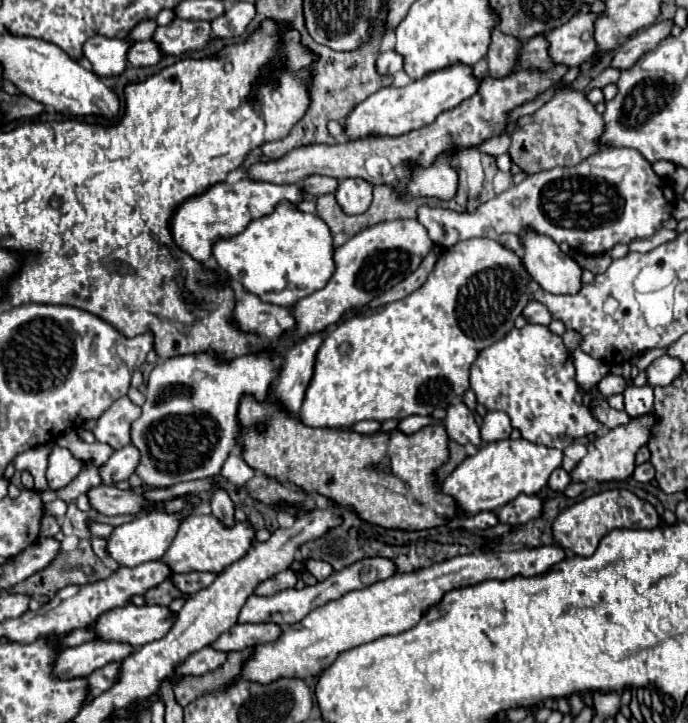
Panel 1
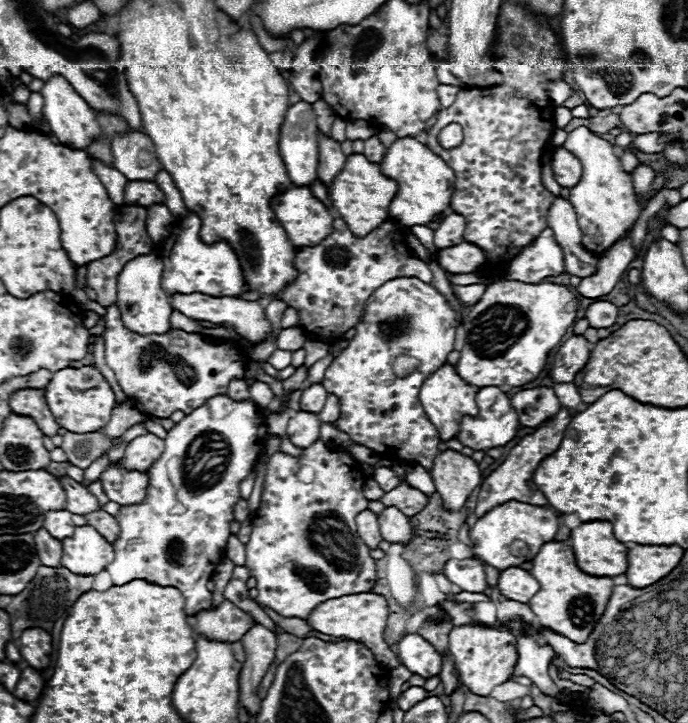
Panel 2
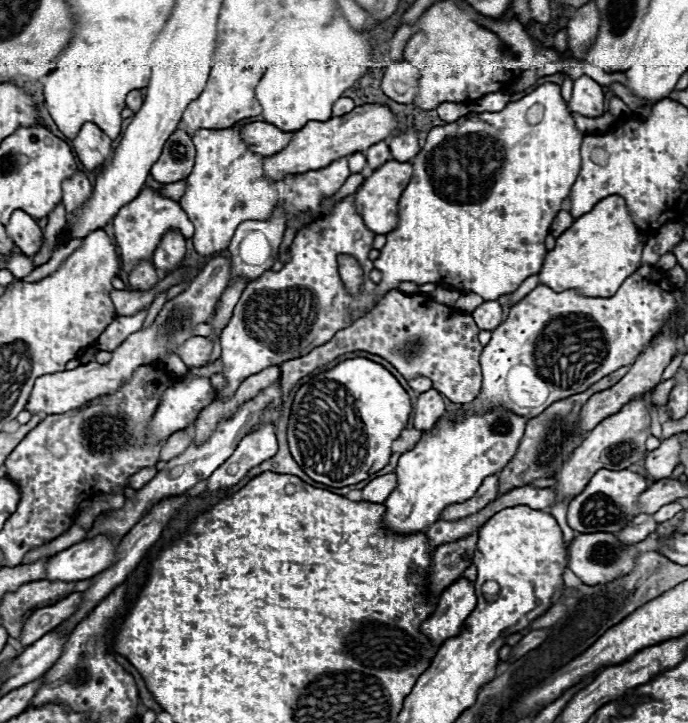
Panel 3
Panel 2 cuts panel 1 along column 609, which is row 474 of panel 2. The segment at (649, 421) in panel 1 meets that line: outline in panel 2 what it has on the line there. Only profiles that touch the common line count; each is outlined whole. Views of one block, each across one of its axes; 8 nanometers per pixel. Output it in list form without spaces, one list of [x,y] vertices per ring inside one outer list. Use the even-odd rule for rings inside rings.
[[[452,450],[438,454],[430,472],[436,492],[440,494],[442,504],[448,512],[458,512],[472,494],[472,490],[482,482],[478,464],[472,458]]]

